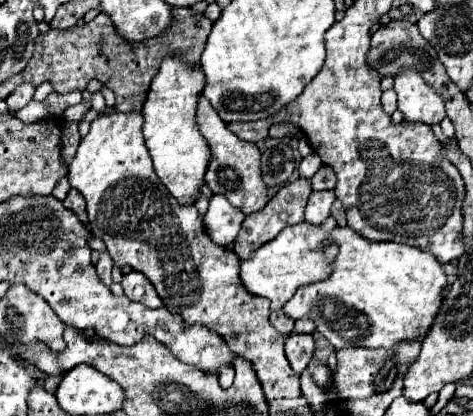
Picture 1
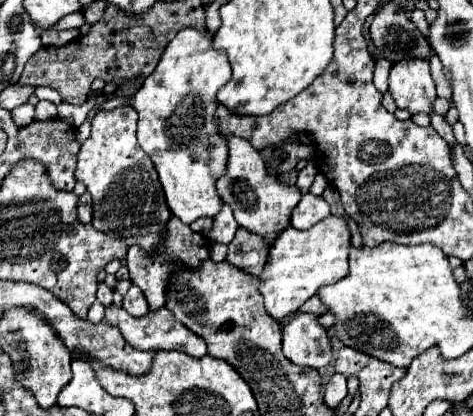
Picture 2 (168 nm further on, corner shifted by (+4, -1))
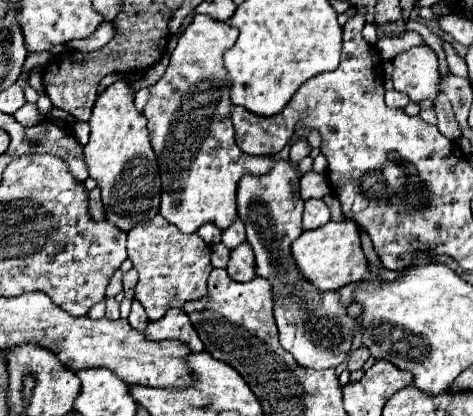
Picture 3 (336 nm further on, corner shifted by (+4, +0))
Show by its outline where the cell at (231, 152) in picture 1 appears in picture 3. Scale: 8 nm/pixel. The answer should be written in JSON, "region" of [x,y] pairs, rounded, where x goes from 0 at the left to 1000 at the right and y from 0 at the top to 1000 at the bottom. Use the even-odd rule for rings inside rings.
{"region":[[[592,385],[571,418],[558,423],[516,423],[503,447],[503,514],[507,529],[520,538],[524,582],[541,615],[541,663],[554,663],[571,678],[575,707],[588,712],[579,726],[579,764],[592,793],[592,827],[600,841],[609,841],[622,865],[643,885],[710,885],[719,870],[732,865],[740,837],[744,837],[744,798],[757,788],[757,764],[736,760],[732,736],[723,736],[715,702],[672,702],[664,688],[651,683],[651,673],[638,668],[622,620],[617,620],[617,582],[643,558],[638,548],[638,500],[643,481],[634,476],[634,418],[630,409]]]}

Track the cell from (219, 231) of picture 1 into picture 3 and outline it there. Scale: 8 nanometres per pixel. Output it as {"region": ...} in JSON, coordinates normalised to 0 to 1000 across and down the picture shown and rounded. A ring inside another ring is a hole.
{"region":[[[499,529],[482,553],[469,558],[469,587],[482,601],[495,601],[516,577],[520,577],[520,553],[516,553],[516,534],[512,529]]]}

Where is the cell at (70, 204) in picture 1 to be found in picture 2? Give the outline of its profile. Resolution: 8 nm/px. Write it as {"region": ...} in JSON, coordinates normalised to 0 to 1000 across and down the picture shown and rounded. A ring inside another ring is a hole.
{"region":[[[178,464],[165,478],[165,526],[173,536],[190,536],[195,531],[195,478],[190,478],[186,464]]]}

